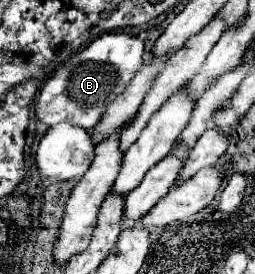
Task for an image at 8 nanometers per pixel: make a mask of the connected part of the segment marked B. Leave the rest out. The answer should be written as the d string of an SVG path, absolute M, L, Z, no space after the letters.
M104 33L94 39L84 51L72 55L62 63L54 75L42 85L34 111L36 117L46 125L54 127L62 121L78 125L90 131L106 111L106 107L126 89L136 71L142 67L144 41L128 33Z

